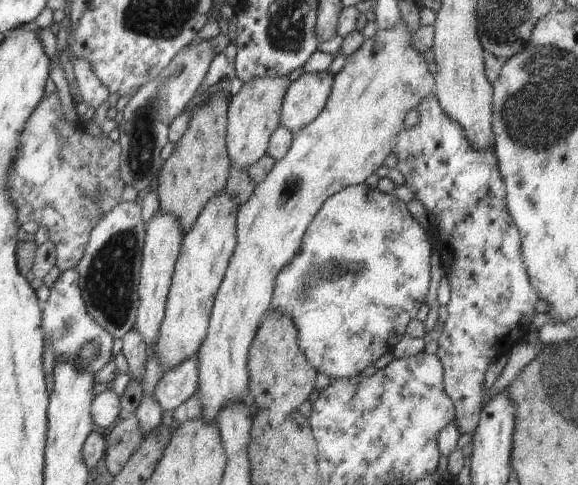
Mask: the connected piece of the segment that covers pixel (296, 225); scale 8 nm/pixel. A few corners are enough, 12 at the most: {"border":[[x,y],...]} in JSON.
{"border":[[400,18],[347,56],[235,220],[198,351],[215,422],[278,272],[327,198],[364,184],[434,92]]}

